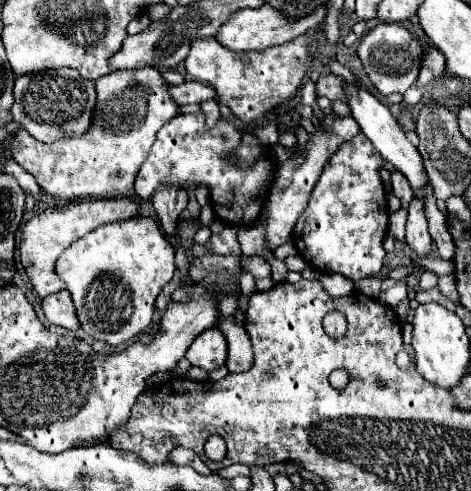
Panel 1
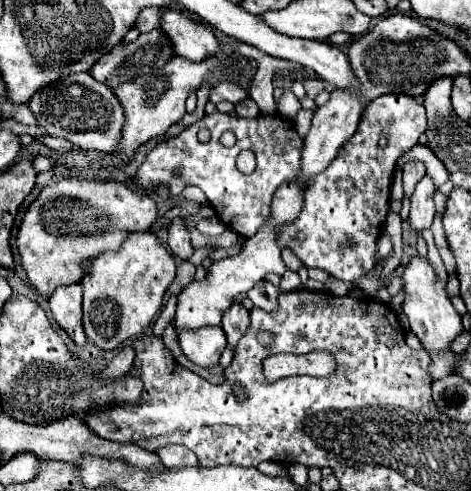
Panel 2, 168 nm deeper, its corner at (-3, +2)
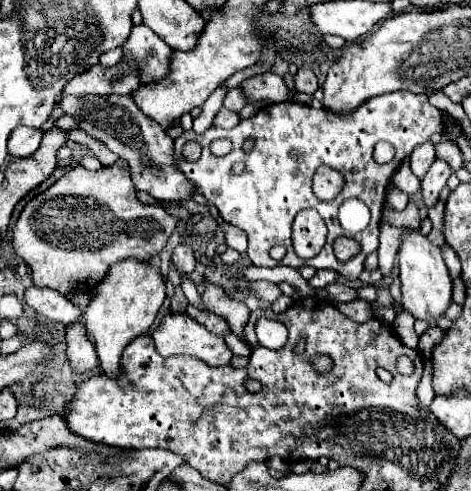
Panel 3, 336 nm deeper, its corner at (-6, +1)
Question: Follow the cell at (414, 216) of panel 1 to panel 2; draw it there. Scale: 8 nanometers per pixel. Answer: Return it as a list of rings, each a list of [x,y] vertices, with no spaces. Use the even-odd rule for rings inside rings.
[[[423,178],[413,196],[411,196],[411,212],[409,212],[409,224],[411,228],[421,234],[423,230],[431,228],[431,222],[433,222],[433,214],[435,214],[435,204],[433,204],[433,192],[435,192],[435,186],[431,182],[431,178]]]

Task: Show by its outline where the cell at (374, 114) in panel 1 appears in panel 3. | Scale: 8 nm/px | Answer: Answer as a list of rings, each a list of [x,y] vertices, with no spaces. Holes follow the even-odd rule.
[[[378,142],[374,147],[373,157],[377,163],[388,163],[394,158],[394,155],[394,148],[387,142]]]

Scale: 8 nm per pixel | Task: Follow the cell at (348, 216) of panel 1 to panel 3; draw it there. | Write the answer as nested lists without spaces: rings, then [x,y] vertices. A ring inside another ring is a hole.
[[[394,91],[394,93],[386,93],[386,95],[378,95],[378,97],[370,97],[368,101],[364,101],[358,109],[350,111],[350,113],[332,113],[330,109],[314,109],[310,105],[302,105],[298,101],[286,101],[286,103],[272,103],[272,105],[266,105],[262,107],[254,117],[250,119],[244,119],[240,121],[234,129],[226,131],[226,129],[220,129],[220,127],[210,127],[206,133],[202,135],[196,135],[194,131],[186,131],[182,133],[176,143],[174,143],[174,149],[176,149],[176,157],[178,157],[178,167],[186,173],[186,177],[190,181],[196,181],[196,187],[198,191],[212,203],[218,207],[220,215],[230,223],[230,225],[236,225],[240,229],[244,229],[248,233],[248,257],[252,259],[252,263],[256,267],[276,267],[280,263],[284,265],[290,265],[290,267],[300,267],[300,265],[310,265],[310,267],[316,267],[316,269],[334,269],[336,273],[340,273],[342,277],[346,277],[348,281],[356,281],[358,275],[362,273],[364,269],[364,259],[368,253],[376,251],[378,249],[378,225],[380,225],[380,217],[382,217],[382,205],[384,205],[384,199],[386,199],[386,187],[394,175],[394,171],[400,167],[402,159],[406,155],[412,153],[412,149],[420,143],[426,143],[430,141],[430,137],[434,133],[442,133],[444,125],[442,125],[442,117],[440,117],[440,111],[436,107],[432,107],[428,103],[428,97],[426,95],[414,95],[410,91]],[[220,137],[226,137],[232,141],[232,151],[224,157],[216,157],[212,155],[210,151],[210,143],[214,139],[220,139]],[[248,137],[254,137],[256,139],[256,145],[252,151],[242,151],[242,141],[246,141]],[[188,141],[196,141],[200,143],[202,147],[202,153],[200,153],[200,159],[196,161],[186,161],[182,157],[182,147],[188,143]],[[378,141],[388,141],[396,155],[390,163],[386,165],[380,165],[374,161],[372,157],[372,149]],[[290,151],[298,151],[302,157],[300,159],[294,159]],[[236,161],[244,161],[246,163],[246,169],[236,177],[232,173],[232,165]],[[320,165],[328,165],[336,171],[340,171],[344,175],[344,189],[342,193],[332,199],[332,201],[320,201],[314,193],[312,193],[312,175],[316,171],[316,167]],[[350,197],[356,197],[360,201],[364,201],[370,211],[372,211],[372,219],[370,219],[370,225],[368,225],[368,231],[362,231],[358,235],[350,235],[346,233],[340,225],[338,225],[338,207],[342,205],[342,201],[350,199]],[[306,207],[314,207],[322,219],[326,221],[326,227],[328,227],[328,241],[326,241],[326,247],[322,249],[322,253],[318,253],[316,257],[312,259],[300,259],[294,249],[292,249],[292,239],[290,239],[290,233],[292,233],[292,221],[296,217],[298,211],[306,209]],[[342,235],[350,235],[354,241],[360,243],[360,251],[358,255],[354,255],[352,259],[348,259],[346,263],[340,263],[334,255],[334,249],[332,249],[332,243],[336,237],[342,237]],[[274,245],[282,245],[286,247],[286,257],[282,261],[274,261],[268,251],[274,247]]]

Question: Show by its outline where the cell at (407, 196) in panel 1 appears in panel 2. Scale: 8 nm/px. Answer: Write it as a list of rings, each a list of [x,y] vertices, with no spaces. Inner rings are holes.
[[[407,162],[403,166],[403,190],[405,190],[405,196],[411,196],[417,182],[425,176],[425,166],[421,162]]]

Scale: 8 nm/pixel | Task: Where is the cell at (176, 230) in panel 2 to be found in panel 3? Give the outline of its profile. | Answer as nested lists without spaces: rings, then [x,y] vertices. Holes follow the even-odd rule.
[[[180,245],[174,249],[172,253],[172,265],[184,273],[184,275],[190,275],[194,269],[196,269],[196,259],[194,259],[194,253],[192,253],[192,247],[188,245]]]

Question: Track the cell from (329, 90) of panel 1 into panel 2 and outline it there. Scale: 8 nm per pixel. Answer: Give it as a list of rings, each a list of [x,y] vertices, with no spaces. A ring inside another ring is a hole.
[[[307,78],[307,80],[303,82],[303,86],[305,86],[305,90],[307,90],[307,96],[313,98],[313,100],[319,96],[321,90],[327,90],[327,84],[325,84],[323,80],[317,80],[317,78]]]

